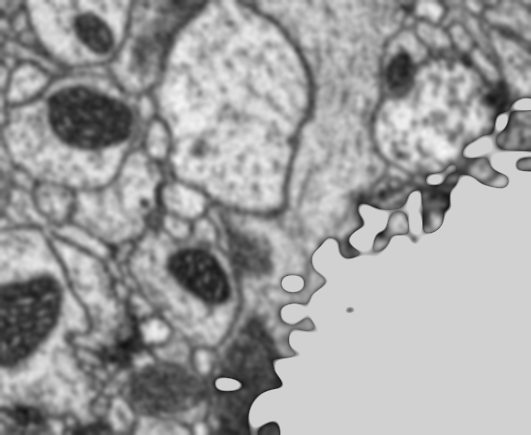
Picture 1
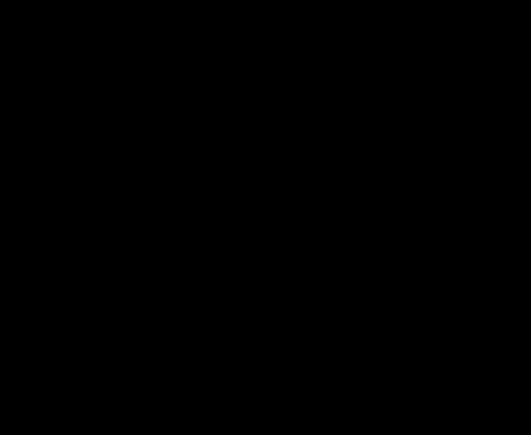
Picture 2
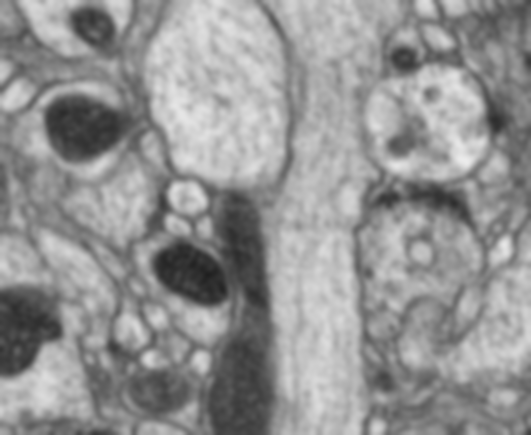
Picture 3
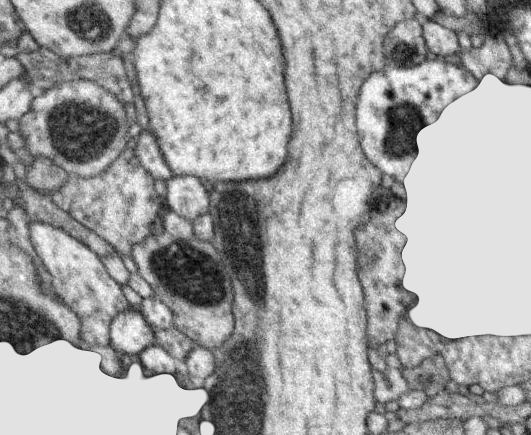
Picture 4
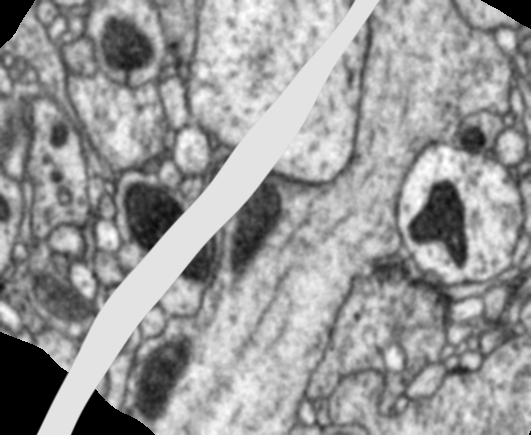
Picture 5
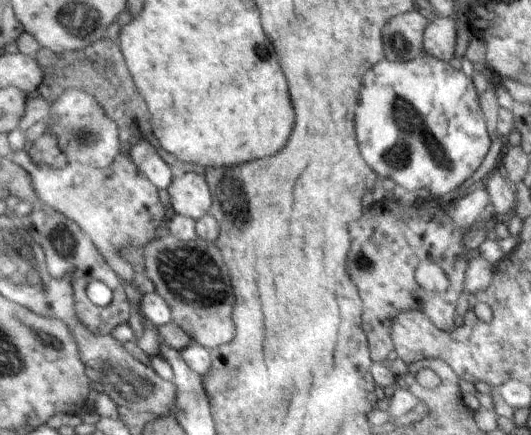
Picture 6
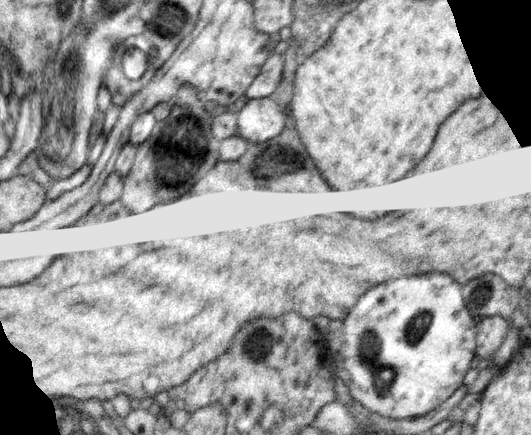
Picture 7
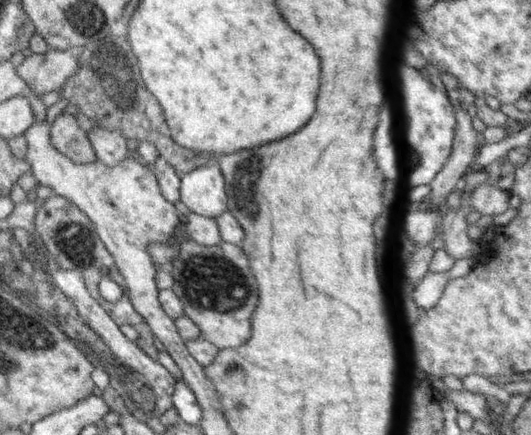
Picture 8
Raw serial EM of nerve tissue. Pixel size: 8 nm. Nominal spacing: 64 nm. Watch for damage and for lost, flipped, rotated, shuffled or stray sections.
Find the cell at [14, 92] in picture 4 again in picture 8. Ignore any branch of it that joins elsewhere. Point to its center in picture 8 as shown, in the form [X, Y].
[11, 119]

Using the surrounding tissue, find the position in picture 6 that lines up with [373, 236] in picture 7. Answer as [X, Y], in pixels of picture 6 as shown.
[308, 121]

